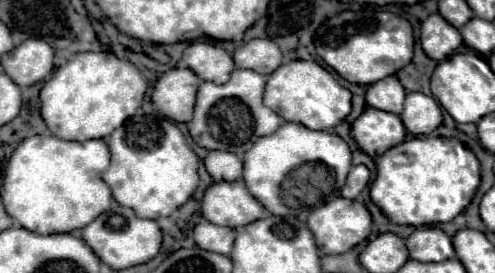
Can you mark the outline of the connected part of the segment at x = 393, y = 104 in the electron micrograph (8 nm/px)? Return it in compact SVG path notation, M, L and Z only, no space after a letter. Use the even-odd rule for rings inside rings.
M390 75L386 79L380 79L378 83L370 85L366 91L366 103L380 111L390 111L400 115L404 105L404 87L400 85L396 75Z

